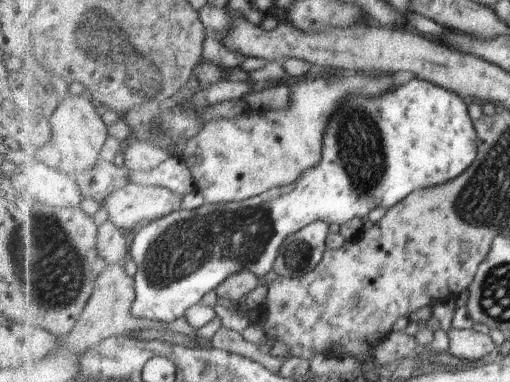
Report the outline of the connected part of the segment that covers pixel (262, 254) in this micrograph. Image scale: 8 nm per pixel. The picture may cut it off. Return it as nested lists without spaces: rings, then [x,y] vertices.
[[[415,76],[377,98],[363,93],[349,95],[331,115],[320,163],[303,172],[293,184],[242,201],[204,202],[194,210],[177,210],[137,231],[130,247],[130,256],[137,264],[134,275],[136,297],[130,313],[164,327],[184,316],[188,308],[200,303],[207,292],[216,290],[235,272],[249,269],[258,278],[263,278],[273,270],[285,238],[297,234],[308,224],[323,221],[340,225],[353,218],[365,218],[377,206],[388,210],[412,192],[445,184],[461,176],[477,158],[477,136],[474,120],[471,120],[462,96],[427,79]]]

